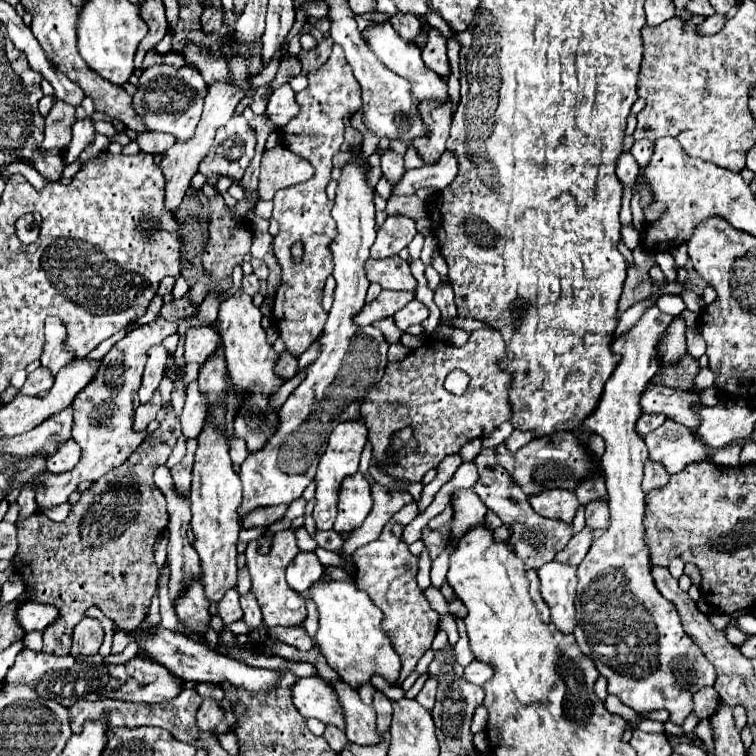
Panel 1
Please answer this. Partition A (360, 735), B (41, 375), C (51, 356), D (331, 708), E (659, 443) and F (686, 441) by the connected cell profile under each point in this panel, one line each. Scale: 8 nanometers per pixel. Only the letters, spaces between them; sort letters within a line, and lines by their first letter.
A
B
C
D
E F

